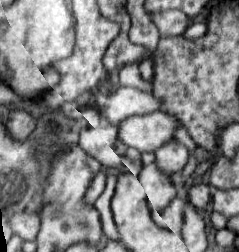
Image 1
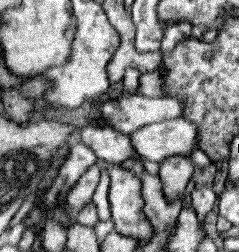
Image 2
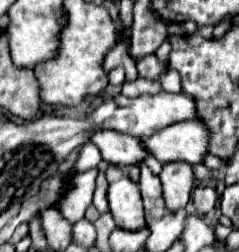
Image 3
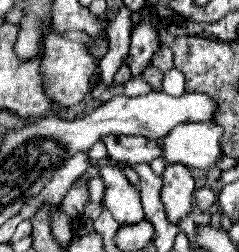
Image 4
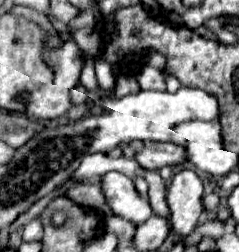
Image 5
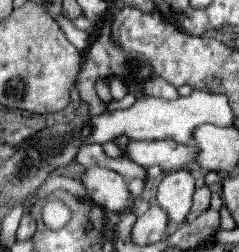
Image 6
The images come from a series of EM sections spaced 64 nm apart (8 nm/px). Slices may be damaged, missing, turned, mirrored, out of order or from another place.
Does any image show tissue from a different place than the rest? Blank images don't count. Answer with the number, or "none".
none

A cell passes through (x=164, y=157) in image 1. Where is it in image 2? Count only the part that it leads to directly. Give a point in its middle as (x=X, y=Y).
(x=175, y=173)

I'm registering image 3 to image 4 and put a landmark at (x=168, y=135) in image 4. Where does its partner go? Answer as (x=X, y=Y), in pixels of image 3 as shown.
(x=168, y=135)

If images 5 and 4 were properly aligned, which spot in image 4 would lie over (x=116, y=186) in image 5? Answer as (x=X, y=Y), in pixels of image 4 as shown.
(x=108, y=183)

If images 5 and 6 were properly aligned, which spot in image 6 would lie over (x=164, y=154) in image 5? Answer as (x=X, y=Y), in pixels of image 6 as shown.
(x=156, y=151)

